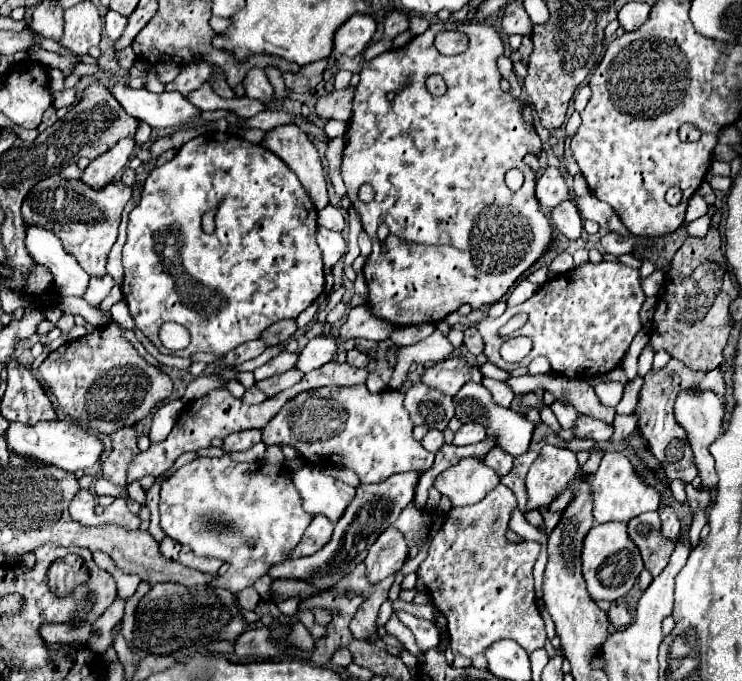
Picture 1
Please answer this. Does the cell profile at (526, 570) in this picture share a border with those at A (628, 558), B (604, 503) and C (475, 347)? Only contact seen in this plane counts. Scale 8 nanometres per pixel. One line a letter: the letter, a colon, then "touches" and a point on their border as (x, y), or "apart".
A: apart
B: apart
C: apart

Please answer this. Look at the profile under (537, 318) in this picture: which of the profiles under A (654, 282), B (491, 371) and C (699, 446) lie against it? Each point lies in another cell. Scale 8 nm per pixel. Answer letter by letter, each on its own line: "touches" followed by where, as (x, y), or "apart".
A: touches (641, 289)
B: touches (498, 366)
C: apart

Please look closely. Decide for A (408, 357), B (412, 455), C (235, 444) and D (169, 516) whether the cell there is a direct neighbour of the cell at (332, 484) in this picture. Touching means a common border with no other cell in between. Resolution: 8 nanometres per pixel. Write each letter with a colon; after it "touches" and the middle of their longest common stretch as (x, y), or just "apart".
A: apart
B: touches (313, 466)
C: apart
D: touches (300, 496)

